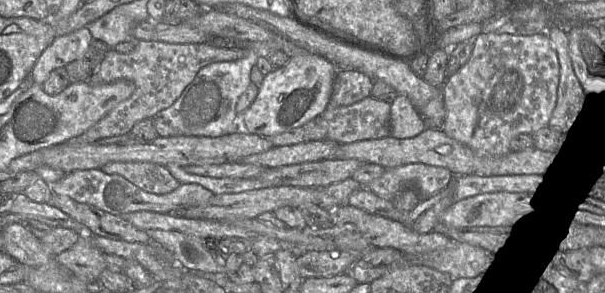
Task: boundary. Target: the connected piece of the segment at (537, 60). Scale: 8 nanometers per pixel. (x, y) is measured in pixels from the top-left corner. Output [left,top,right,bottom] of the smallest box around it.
[441,31,559,157]

